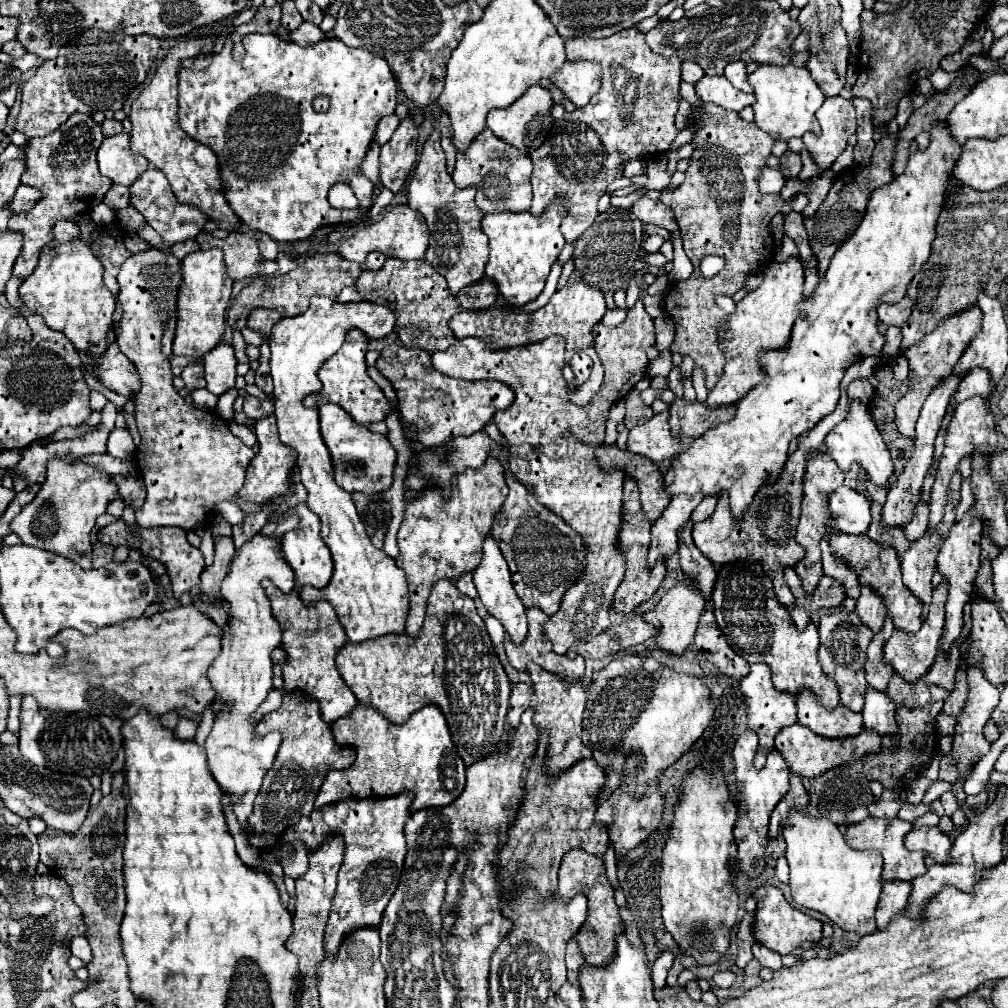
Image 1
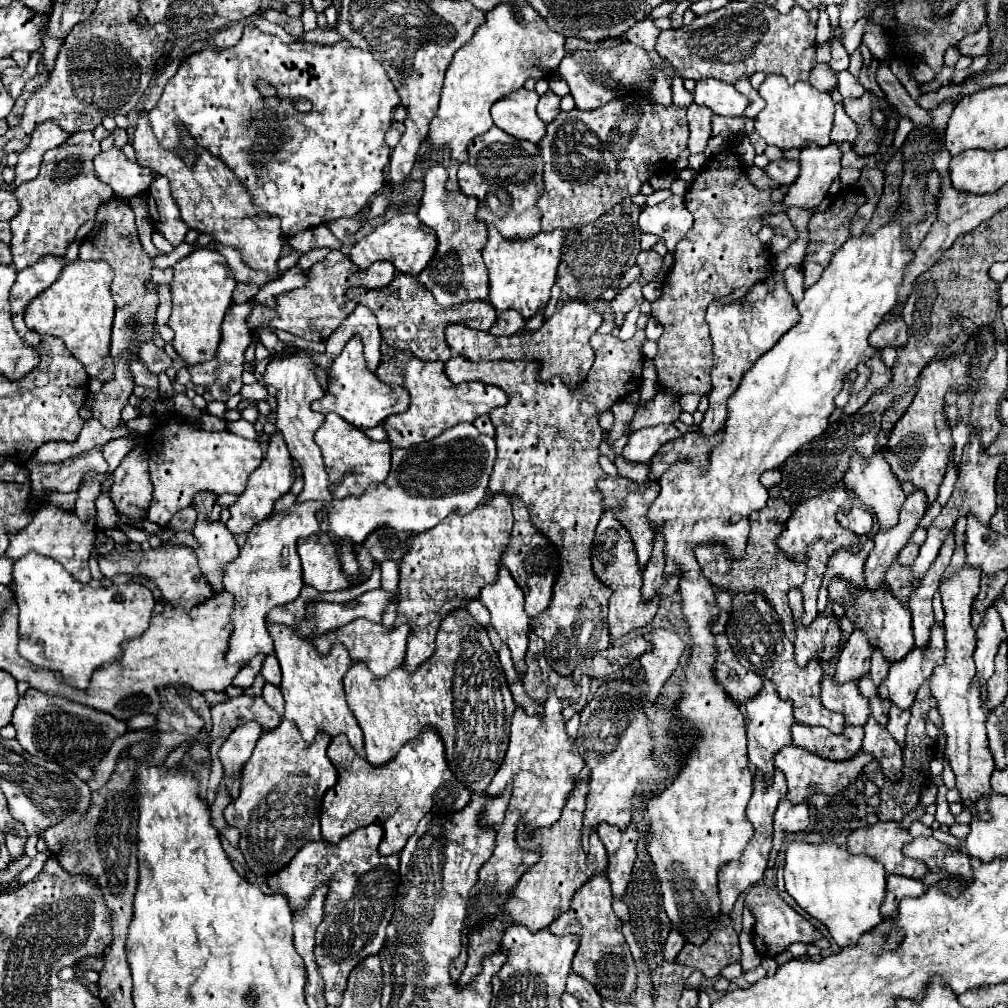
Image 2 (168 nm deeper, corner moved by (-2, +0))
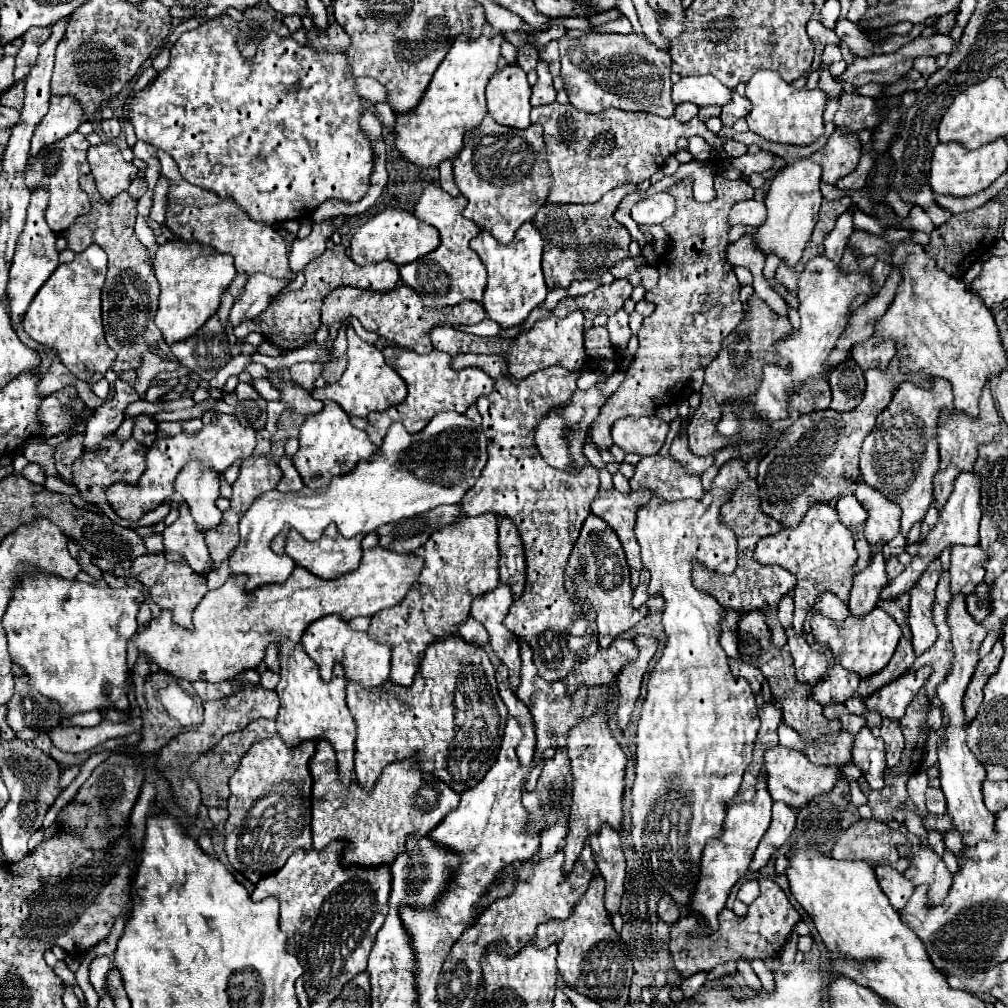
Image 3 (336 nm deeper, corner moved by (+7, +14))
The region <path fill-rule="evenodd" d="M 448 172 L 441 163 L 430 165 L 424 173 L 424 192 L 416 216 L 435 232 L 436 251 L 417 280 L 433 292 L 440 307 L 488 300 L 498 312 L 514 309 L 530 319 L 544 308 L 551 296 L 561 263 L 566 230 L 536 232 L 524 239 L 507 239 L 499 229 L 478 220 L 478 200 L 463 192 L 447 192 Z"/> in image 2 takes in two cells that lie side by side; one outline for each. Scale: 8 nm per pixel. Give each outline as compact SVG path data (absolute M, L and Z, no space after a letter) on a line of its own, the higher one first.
M441 163L430 165L424 173L424 192L416 216L435 232L436 251L427 267L416 275L417 280L433 292L440 307L464 302L488 300L488 269L482 250L488 241L488 224L478 220L478 200L463 192L447 192L448 172Z
M488 225L488 241L482 250L489 272L488 302L498 312L514 309L524 319L530 319L544 308L549 303L552 287L556 285L565 235L565 229L556 228L552 232L536 232L524 239L507 239L498 228Z

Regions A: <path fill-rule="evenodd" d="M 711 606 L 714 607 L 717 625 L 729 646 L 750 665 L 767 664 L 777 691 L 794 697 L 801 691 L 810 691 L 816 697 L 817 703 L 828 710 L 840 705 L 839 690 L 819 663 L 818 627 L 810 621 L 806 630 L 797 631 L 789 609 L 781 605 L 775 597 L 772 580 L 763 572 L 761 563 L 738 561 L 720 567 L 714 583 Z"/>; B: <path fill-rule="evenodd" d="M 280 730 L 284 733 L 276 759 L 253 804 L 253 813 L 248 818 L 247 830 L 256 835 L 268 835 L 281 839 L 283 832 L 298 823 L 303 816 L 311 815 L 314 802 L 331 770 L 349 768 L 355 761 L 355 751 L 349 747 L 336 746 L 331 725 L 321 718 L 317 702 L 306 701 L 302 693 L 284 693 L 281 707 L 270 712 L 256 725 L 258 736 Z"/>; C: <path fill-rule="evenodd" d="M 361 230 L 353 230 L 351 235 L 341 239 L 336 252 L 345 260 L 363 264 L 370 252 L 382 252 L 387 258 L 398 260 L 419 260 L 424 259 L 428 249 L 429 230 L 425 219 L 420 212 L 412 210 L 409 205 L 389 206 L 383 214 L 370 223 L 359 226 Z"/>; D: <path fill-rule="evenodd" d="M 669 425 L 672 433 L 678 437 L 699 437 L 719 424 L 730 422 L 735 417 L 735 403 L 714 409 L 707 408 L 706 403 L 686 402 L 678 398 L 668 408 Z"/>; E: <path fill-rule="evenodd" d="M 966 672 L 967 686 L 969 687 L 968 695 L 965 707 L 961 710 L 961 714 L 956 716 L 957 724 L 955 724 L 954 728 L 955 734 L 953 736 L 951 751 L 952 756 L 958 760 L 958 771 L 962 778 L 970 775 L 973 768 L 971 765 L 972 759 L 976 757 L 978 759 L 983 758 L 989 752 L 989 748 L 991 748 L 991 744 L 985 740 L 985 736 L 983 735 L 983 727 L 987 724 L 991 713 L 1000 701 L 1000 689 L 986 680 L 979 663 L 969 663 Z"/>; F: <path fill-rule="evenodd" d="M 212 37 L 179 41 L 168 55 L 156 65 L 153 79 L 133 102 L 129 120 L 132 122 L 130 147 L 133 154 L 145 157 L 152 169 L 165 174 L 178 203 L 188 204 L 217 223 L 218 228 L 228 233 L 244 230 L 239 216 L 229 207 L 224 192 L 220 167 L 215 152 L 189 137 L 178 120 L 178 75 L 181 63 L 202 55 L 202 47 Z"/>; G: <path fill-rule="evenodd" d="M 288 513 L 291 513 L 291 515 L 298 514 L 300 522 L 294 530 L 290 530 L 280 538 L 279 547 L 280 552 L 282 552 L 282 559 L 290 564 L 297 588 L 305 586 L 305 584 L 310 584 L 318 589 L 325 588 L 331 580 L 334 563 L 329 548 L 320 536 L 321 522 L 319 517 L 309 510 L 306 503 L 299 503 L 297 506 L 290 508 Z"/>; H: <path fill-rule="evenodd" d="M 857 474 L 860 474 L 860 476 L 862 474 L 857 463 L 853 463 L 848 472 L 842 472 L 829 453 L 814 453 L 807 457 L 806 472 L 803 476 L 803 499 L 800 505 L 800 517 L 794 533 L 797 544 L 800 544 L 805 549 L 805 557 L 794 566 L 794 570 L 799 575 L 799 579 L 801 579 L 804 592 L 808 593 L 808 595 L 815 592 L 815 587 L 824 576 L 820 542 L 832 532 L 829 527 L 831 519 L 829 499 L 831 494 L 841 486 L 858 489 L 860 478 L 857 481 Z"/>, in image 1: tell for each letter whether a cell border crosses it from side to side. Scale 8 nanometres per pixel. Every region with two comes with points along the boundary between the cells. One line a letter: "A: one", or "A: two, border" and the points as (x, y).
A: one
B: one
C: one
D: one
E: one
F: one
G: one
H: one

